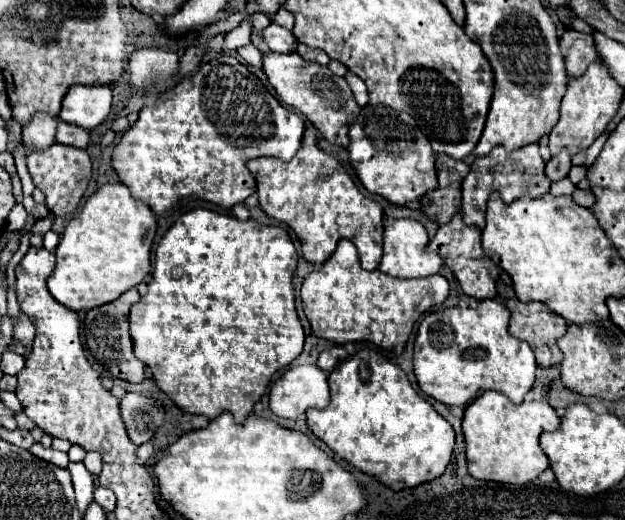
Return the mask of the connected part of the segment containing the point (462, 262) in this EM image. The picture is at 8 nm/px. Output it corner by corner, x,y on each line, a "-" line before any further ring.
457,213
447,225
439,227
433,241
427,245
429,251
437,251
445,263
455,273
457,281
461,283
461,289
465,295
477,297
477,299
493,299
495,297
495,281
501,273
501,269
483,253
481,249
481,229
475,225
465,225
463,215

